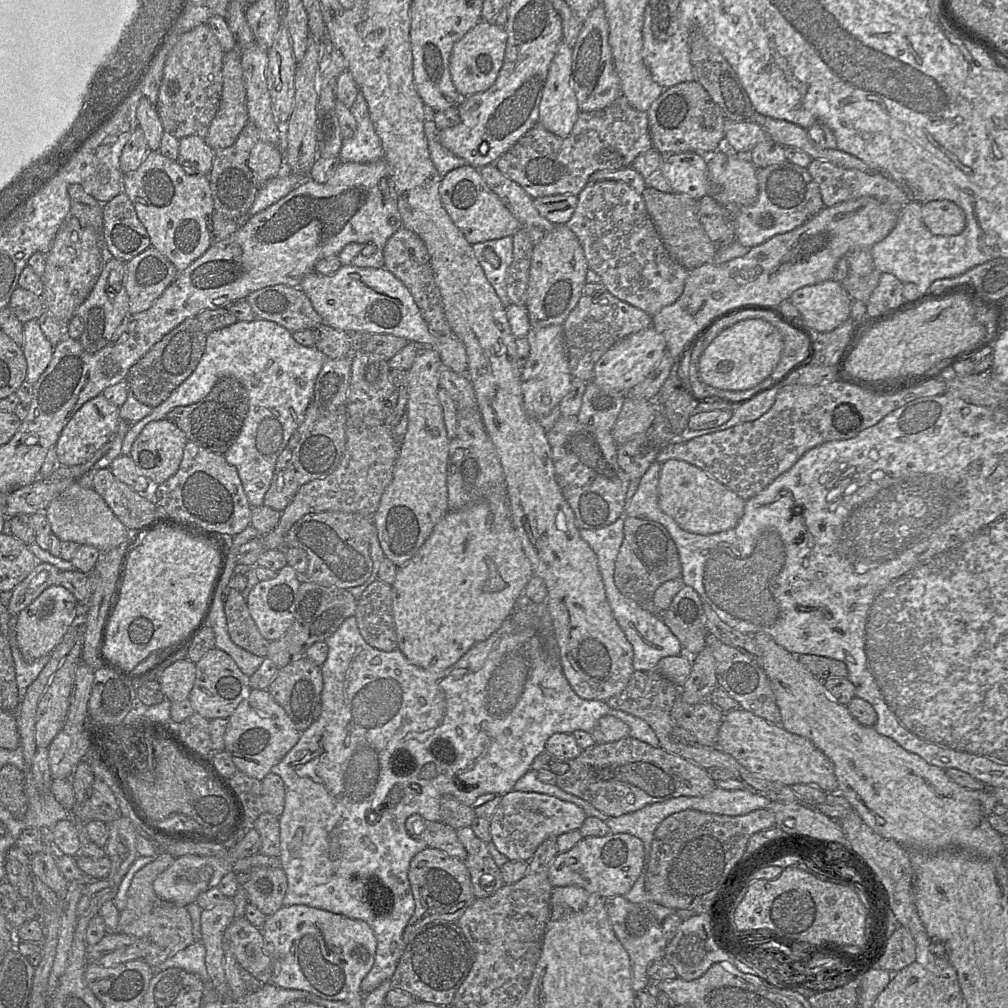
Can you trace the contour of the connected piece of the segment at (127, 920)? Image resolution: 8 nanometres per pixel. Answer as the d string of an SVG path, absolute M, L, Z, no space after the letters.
M159 852L155 860L145 865L133 877L127 893L127 903L120 911L116 933L148 939L149 947L143 960L151 967L185 949L196 939L192 932L192 922L186 906L161 899L154 891L155 879L174 862L175 857L167 852Z

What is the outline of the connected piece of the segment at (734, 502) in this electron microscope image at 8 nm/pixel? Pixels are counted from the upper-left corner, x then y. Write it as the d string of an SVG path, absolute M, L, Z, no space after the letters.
M669 459L661 464L658 498L661 510L672 517L682 529L700 535L719 533L735 527L745 507L745 500L725 485L695 465L678 459Z

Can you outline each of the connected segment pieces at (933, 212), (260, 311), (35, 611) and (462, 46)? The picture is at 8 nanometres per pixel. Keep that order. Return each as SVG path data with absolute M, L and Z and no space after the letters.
M935 200L922 204L922 219L933 235L960 234L966 225L964 211L949 200Z
M268 286L250 293L246 301L256 318L275 322L291 333L322 324L322 318L300 288Z
M52 585L46 588L16 618L16 639L24 660L33 662L45 655L51 655L70 626L75 623L76 617L86 617L86 606L80 605L74 595L63 586Z
M479 21L460 40L454 43L449 70L454 87L461 97L485 92L496 81L502 67L507 43L507 33L504 28L494 22Z

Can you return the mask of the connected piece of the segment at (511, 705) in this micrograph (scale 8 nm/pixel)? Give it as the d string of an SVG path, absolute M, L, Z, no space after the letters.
M355 615L347 618L325 642L329 651L326 661L321 666L323 690L320 717L301 733L296 745L271 768L271 772L279 775L285 784L285 806L279 817L279 858L288 880L283 905L305 904L352 919L363 920L372 928L377 941L375 960L361 982L361 992L367 995L383 982L390 981L407 946L403 940L403 932L415 909L408 871L412 858L427 847L424 841L414 839L408 834L405 822L410 815L416 813L430 821L441 821L440 799L444 795L453 796L471 807L477 798L484 794L504 795L514 790L515 783L531 770L536 756L545 751L546 741L552 734L573 733L576 730L591 733L597 727L599 719L605 715L617 717L626 723L630 728L629 736L633 738L654 748L660 747L660 742L653 729L643 719L623 710L611 708L606 701L583 699L577 695L563 673L555 635L552 634L552 643L544 641L537 630L518 628L509 617L490 637L474 644L455 664L441 672L430 672L411 664L398 648L386 652L372 647L362 637Z

